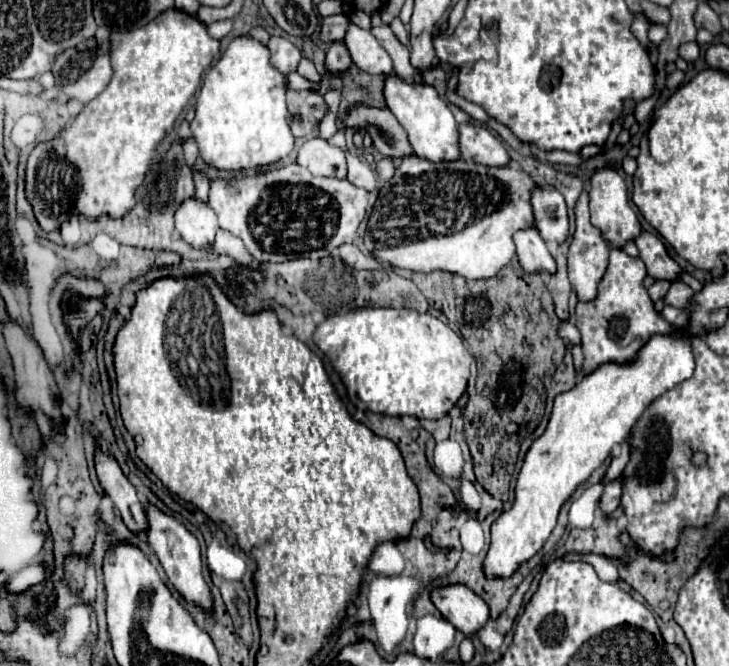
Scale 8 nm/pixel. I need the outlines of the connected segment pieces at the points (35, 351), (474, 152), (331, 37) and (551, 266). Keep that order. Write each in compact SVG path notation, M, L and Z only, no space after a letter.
M7 321L3 325L3 337L7 341L7 349L11 353L13 359L13 369L15 369L15 381L17 381L17 401L23 407L29 407L31 411L35 409L43 409L45 415L49 419L61 421L61 411L59 411L59 397L57 397L57 385L51 373L51 367L43 355L43 351L39 349L37 341L31 337L31 333L27 329L23 329L17 321Z
M459 123L459 149L465 161L503 167L509 163L509 155L501 141L489 133L485 127L471 123Z
M339 13L339 15L331 15L331 17L325 17L323 19L323 25L321 25L321 41L341 41L347 33L347 27L349 27L349 17Z
M535 227L517 231L513 235L513 241L517 247L517 259L519 259L519 265L523 267L523 271L555 273L555 261Z

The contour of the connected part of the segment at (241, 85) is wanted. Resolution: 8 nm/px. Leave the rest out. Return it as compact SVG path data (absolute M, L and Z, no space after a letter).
M249 35L235 37L219 61L205 73L203 87L195 105L195 119L191 121L193 137L199 145L199 155L215 165L217 169L233 171L245 167L261 167L287 157L293 151L295 137L289 129L289 111L287 111L287 77L271 65L271 51Z

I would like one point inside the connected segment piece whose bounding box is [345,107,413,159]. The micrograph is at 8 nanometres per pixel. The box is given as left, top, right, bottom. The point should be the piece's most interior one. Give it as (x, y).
(388, 136)

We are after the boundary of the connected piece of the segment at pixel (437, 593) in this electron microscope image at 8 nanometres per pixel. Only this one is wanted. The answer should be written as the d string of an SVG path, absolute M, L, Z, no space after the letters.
M445 585L431 591L431 601L439 613L461 633L475 635L489 619L489 607L465 585Z

